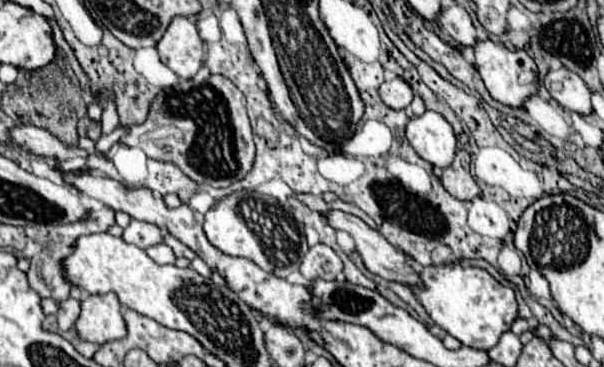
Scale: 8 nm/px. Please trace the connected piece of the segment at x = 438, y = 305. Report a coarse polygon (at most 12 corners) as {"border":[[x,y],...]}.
{"border":[[430,265],[414,289],[462,345],[488,351],[518,319],[486,269]]}

